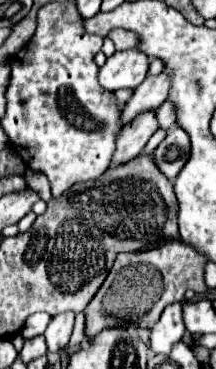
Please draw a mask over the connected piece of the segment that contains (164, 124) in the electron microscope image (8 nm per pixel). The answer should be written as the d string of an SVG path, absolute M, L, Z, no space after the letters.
M163 102L157 110L157 120L159 120L159 128L169 130L171 126L175 126L175 106L171 106L171 102Z

